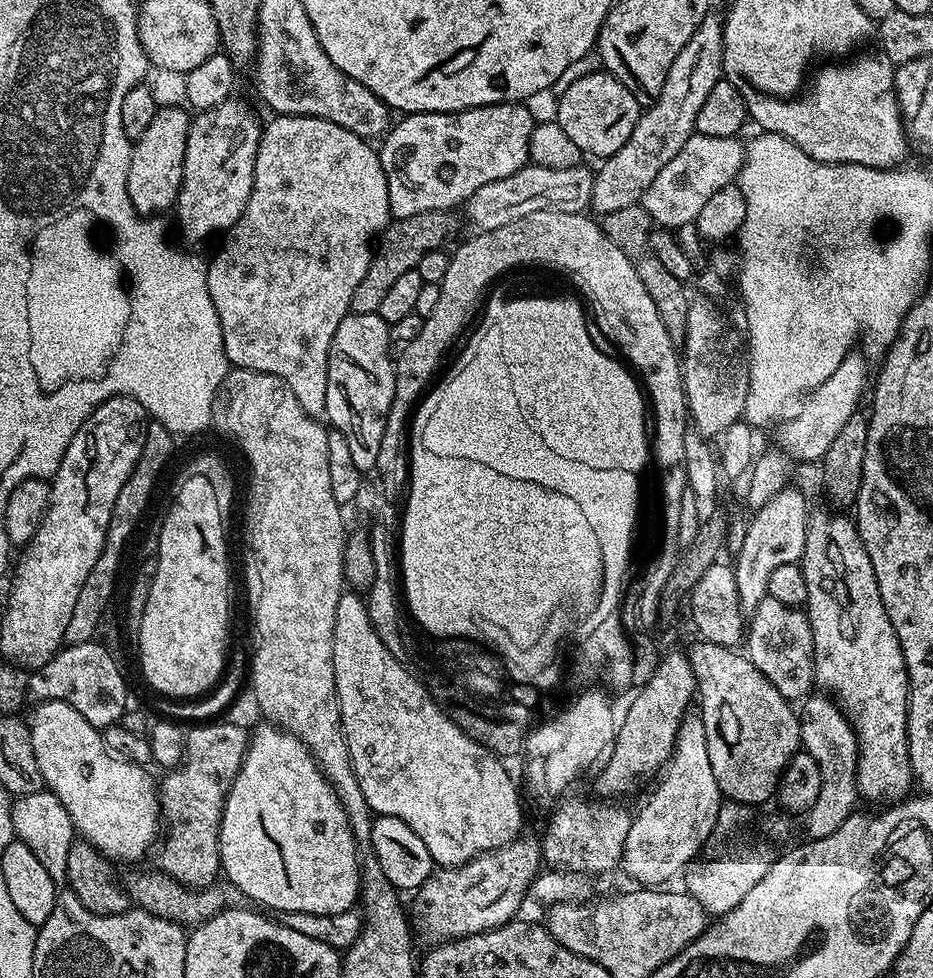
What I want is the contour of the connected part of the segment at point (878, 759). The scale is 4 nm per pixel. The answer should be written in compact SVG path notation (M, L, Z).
M813 511L808 517L808 529L806 530L806 550L802 567L804 570L804 581L806 582L806 594L808 602L806 615L812 633L814 634L814 666L816 667L815 683L820 684L829 697L835 698L844 715L847 716L849 724L856 732L856 790L861 797L868 800L888 800L884 802L899 802L913 791L914 781L912 779L912 767L910 766L910 750L908 749L908 671L906 662L902 658L902 646L898 642L898 634L894 634L894 626L890 626L890 618L886 614L886 606L882 602L882 594L878 590L878 582L874 578L874 566L870 562L870 554L866 554L862 538L856 529L856 521L851 515L837 514L835 511L828 512Z

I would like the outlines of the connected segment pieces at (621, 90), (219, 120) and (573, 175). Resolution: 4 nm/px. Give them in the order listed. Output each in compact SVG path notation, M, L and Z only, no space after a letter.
M597 70L580 76L560 96L556 104L555 123L566 130L566 135L574 141L574 146L585 157L600 156L607 158L613 156L622 146L626 146L626 138L634 134L634 126L638 122L642 111L641 101L634 98L626 86L616 76L608 72Z
M229 98L223 100L218 106L213 108L203 109L199 113L200 116L191 121L188 126L188 137L186 138L186 152L184 154L184 169L182 170L182 178L184 179L184 184L180 188L180 193L176 199L174 205L174 213L180 219L180 232L189 240L192 244L200 244L203 242L207 236L212 236L217 232L217 234L223 233L225 230L232 227L232 223L240 217L244 212L244 207L248 205L248 199L250 198L250 190L254 186L254 162L256 161L256 155L258 154L258 146L260 145L260 133L262 131L261 121L256 121L256 116L243 104L242 101L236 100L237 98Z
M534 163L520 168L510 178L498 178L498 182L486 182L466 202L468 220L477 233L498 230L506 222L526 218L526 214L538 214L542 210L551 212L584 212L592 200L596 177L587 166L570 170L550 170Z

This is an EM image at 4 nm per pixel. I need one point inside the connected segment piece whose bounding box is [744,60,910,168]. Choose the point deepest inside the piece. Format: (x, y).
(853, 118)

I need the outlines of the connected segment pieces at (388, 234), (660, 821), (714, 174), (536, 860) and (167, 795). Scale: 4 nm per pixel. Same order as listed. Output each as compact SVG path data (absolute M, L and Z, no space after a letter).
M451 211L427 212L401 220L393 219L375 245L370 270L366 270L366 278L362 278L362 282L358 282L358 287L354 290L351 311L358 314L379 313L382 298L390 291L390 286L398 277L415 270L418 262L422 262L422 254L430 254L445 247L444 239L448 236L452 216Z
M689 711L684 721L679 724L678 734L675 736L675 748L671 752L671 758L661 768L657 782L654 792L632 819L630 831L623 844L624 852L621 860L621 869L632 876L637 885L655 888L667 885L664 883L680 870L682 872L696 858L694 856L719 825L724 797L714 777L714 770L711 769L710 754L707 753L706 747L706 730L702 725L699 711Z
M693 134L686 146L682 146L682 150L678 150L678 154L674 154L674 158L666 162L666 166L662 166L658 178L654 178L654 182L650 182L646 190L642 207L653 225L664 230L675 230L687 223L695 224L698 213L711 196L718 194L718 190L737 183L744 165L745 151L745 141L740 141L736 136L714 138Z
M524 839L511 840L505 848L483 852L459 866L437 867L430 878L415 889L412 912L410 908L415 931L432 940L428 942L443 942L485 932L517 919L519 912L516 911L523 906L524 895L529 895L542 868L541 845Z
M204 722L187 729L183 761L165 771L164 781L161 779L158 784L164 829L155 853L155 867L193 890L215 885L216 875L221 875L220 827L224 803L248 752L250 739L247 727L244 729L240 724L214 723Z

